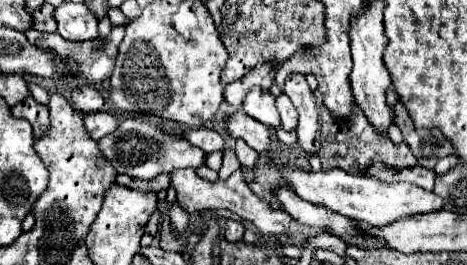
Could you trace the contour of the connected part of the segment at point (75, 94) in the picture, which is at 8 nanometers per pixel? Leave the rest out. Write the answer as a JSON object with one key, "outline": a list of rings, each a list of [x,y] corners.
{"outline":[[[80,86],[80,88],[74,88],[72,94],[72,108],[80,114],[88,114],[88,112],[98,112],[102,110],[102,104],[104,104],[104,98],[100,96],[100,92],[92,86]]]}

